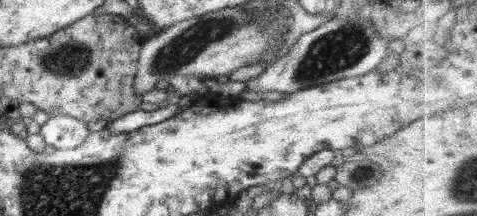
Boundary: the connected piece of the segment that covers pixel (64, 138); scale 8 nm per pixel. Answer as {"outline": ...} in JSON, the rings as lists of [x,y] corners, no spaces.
{"outline":[[[55,116],[43,124],[40,134],[53,150],[73,150],[90,134],[86,124],[69,116]]]}

